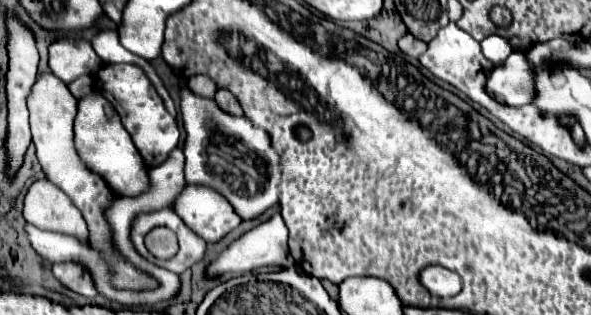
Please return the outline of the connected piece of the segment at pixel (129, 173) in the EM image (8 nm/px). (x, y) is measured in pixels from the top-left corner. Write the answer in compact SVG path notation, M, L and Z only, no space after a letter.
M91 93L91 97L79 99L73 131L75 131L73 141L75 141L79 159L83 159L83 163L93 173L107 179L109 189L117 197L137 197L149 189L147 165L143 165L139 151L135 149L131 137L121 125L117 111L111 107L111 103L107 103L107 99L103 99L99 93Z

